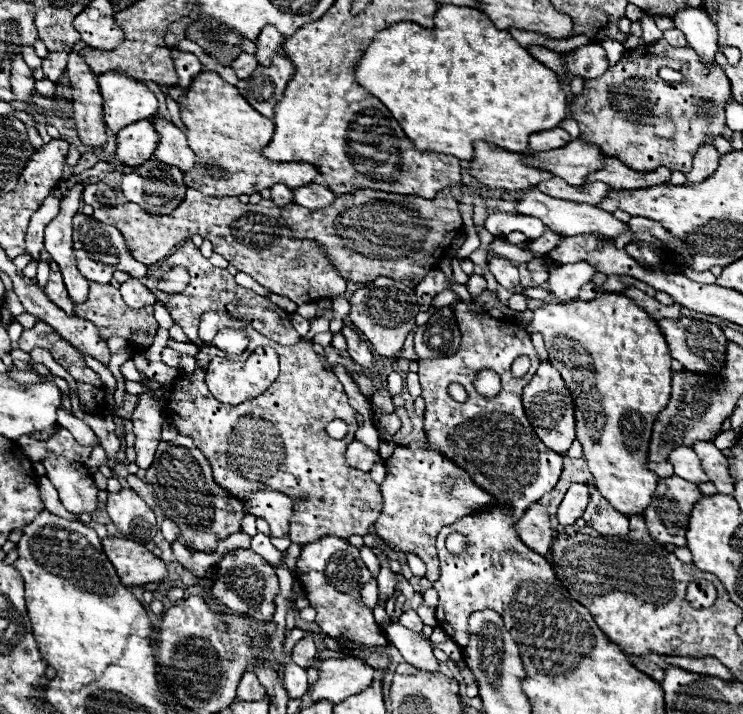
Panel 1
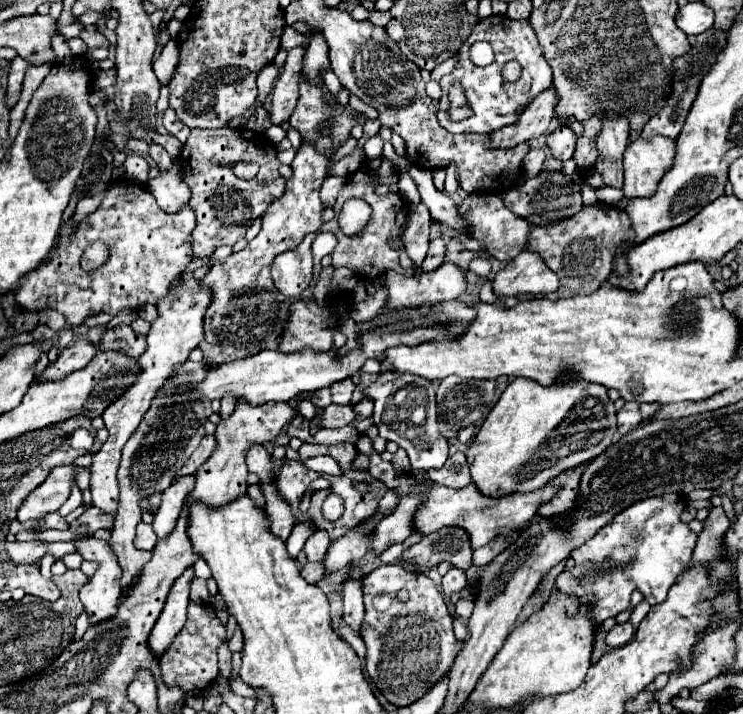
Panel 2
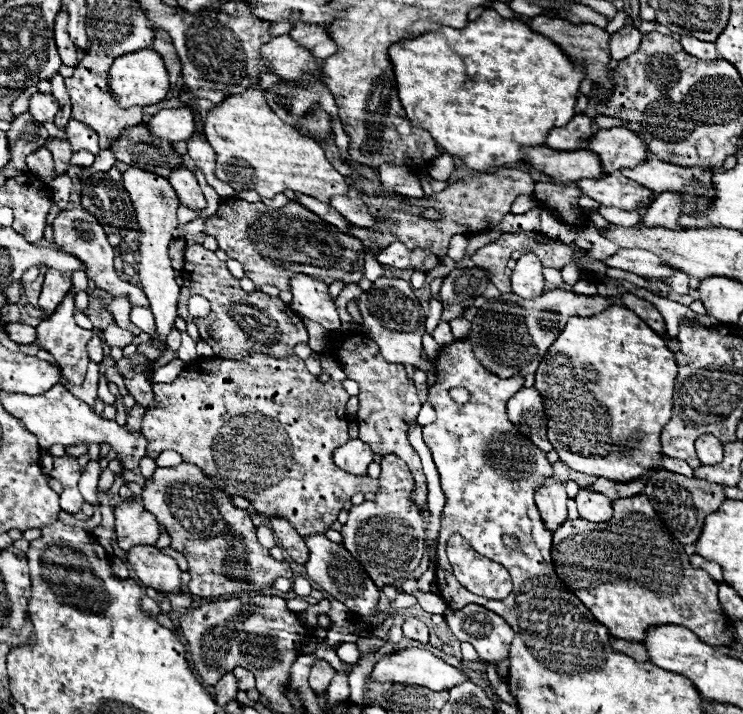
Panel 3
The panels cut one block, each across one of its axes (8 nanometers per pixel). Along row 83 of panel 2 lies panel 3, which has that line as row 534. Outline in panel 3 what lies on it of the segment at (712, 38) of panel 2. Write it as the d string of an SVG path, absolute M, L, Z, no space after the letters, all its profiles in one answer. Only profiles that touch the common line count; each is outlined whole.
M656 470L650 474L644 494L652 498L652 506L662 518L662 522L668 526L668 530L682 542L682 544L696 544L700 538L704 518L712 512L716 512L722 502L726 502L724 486L718 486L716 482L706 482L698 478L686 478L680 474L672 474L668 470Z

